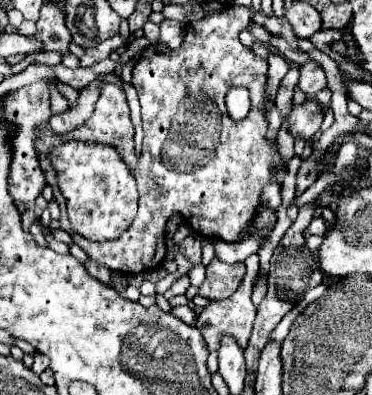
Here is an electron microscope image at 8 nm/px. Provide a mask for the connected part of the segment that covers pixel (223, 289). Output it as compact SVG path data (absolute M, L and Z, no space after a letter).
M214 258L206 266L206 280L200 286L200 296L208 300L224 300L228 294L234 294L246 274L244 264L226 264Z

